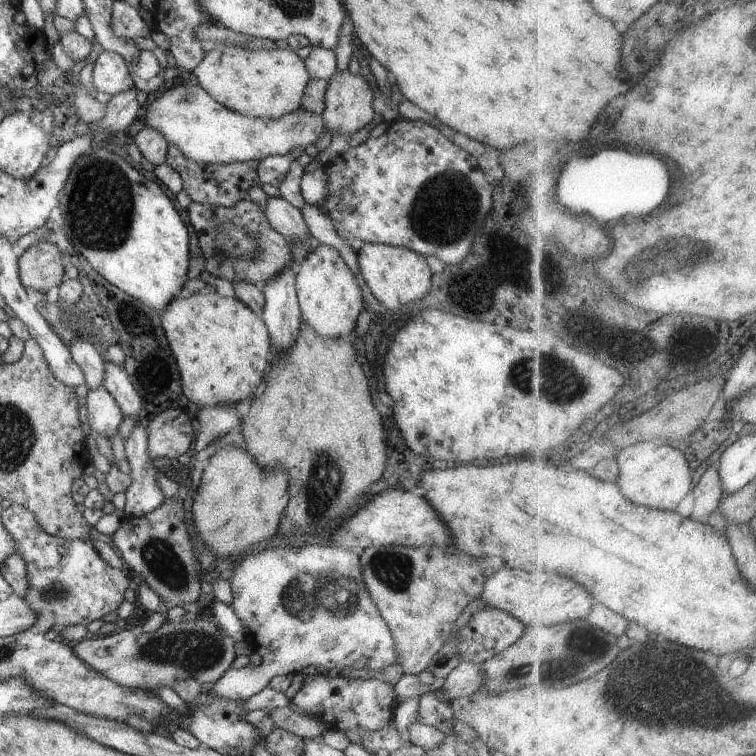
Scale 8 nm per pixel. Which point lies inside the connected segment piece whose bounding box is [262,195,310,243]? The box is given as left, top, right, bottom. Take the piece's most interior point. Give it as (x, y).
(285, 218)

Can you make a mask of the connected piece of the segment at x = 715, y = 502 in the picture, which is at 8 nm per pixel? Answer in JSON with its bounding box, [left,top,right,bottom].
[690,463,725,522]

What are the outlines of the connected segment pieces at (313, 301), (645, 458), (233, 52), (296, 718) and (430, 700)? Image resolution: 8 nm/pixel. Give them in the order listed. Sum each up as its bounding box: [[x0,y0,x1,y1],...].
[[296,243,366,339],[618,442,694,511],[193,46,311,119],[268,707,330,741],[418,692,455,735]]

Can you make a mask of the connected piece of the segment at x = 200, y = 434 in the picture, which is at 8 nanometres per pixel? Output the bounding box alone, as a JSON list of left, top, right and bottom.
[193,401,249,452]

